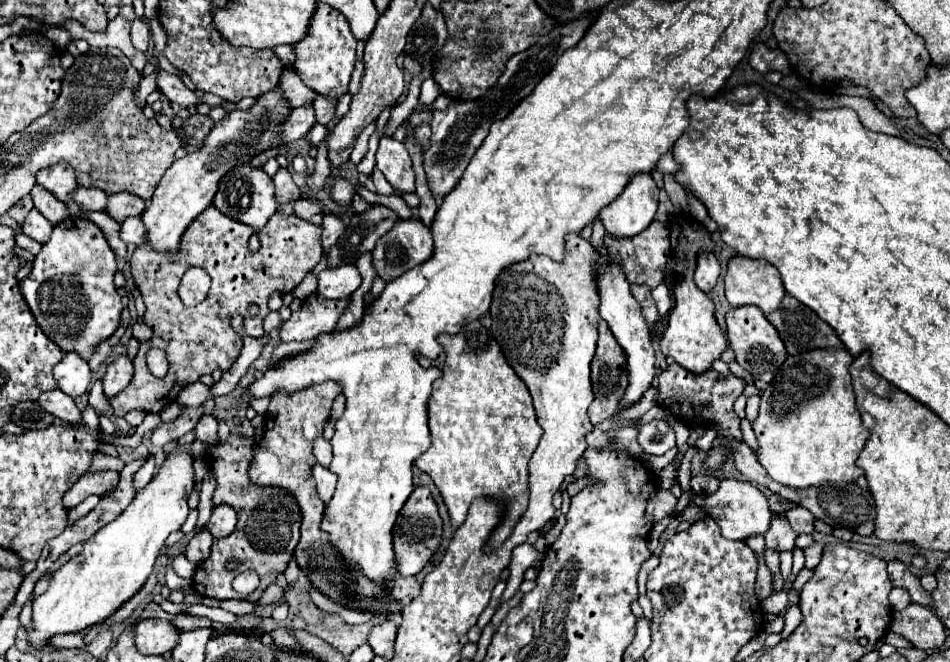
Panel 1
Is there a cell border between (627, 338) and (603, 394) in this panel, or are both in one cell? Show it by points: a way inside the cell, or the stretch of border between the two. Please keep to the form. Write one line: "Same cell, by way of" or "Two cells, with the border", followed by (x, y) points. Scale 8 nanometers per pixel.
Two cells, with the border (606, 321), (614, 338), (616, 338), (622, 350), (624, 350), (626, 359), (625, 369), (628, 373), (628, 387), (622, 399), (618, 402), (616, 414)

